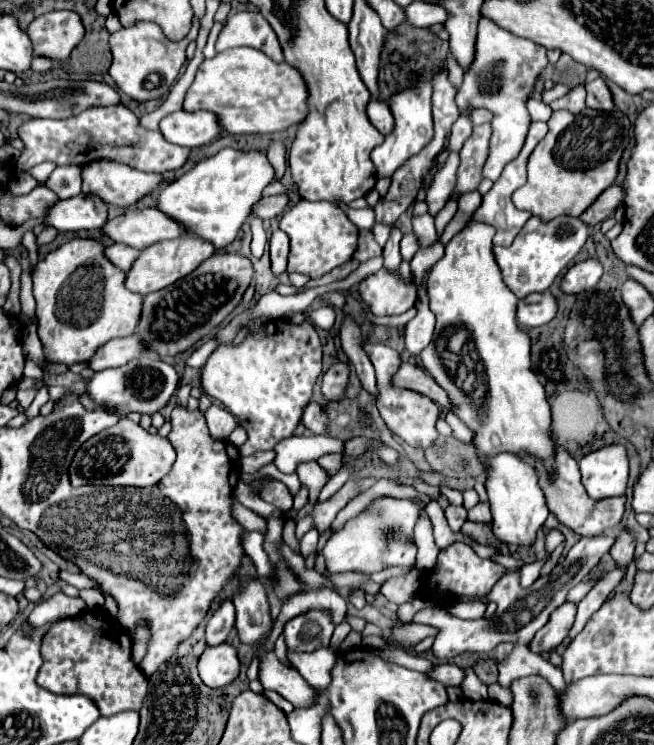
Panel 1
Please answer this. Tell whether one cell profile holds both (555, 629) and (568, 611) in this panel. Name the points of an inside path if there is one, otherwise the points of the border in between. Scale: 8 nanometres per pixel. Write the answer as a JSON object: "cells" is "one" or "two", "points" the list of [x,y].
{"cells":"one","points":[[561,620]]}

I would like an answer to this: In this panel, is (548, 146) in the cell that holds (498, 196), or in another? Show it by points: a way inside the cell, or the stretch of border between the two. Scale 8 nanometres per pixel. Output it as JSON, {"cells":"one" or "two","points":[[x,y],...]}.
{"cells":"two","points":[[516,207],[511,199],[512,194],[526,183],[526,167],[529,155],[534,151],[538,142],[548,133],[548,127]]}

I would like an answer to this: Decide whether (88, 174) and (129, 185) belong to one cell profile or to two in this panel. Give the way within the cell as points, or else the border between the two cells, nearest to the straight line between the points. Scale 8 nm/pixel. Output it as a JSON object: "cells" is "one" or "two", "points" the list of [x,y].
{"cells":"one","points":[[115,181],[126,187]]}

